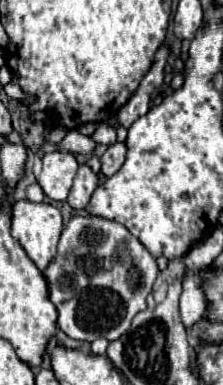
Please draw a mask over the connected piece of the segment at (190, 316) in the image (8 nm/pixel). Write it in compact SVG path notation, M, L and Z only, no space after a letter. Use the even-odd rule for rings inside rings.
M202 270L188 272L180 296L180 314L186 330L190 330L204 316L204 312L206 312L206 300L202 292Z

